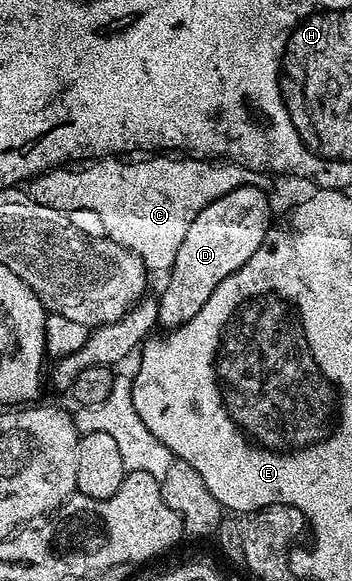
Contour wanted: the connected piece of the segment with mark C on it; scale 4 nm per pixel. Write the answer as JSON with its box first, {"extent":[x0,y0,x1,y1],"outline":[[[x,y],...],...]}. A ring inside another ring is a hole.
{"extent":[27,156,271,272],"outline":[[[109,156],[104,160],[94,161],[97,162],[94,166],[85,166],[82,170],[50,168],[28,183],[27,193],[39,204],[47,204],[56,210],[90,210],[91,213],[98,214],[101,217],[101,226],[105,229],[102,231],[112,242],[119,242],[128,250],[134,250],[150,271],[165,272],[172,266],[175,252],[179,252],[179,244],[183,244],[183,236],[187,236],[187,228],[191,228],[191,220],[199,216],[203,207],[240,186],[258,186],[260,190],[268,191],[271,185],[268,173],[248,170],[232,160],[202,160],[197,156],[177,157],[181,158],[145,158],[142,162],[121,162],[125,160]]]}

